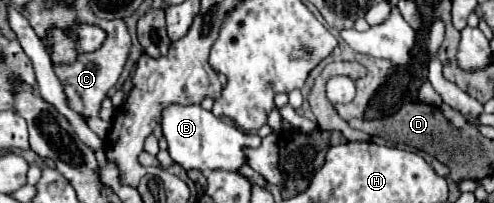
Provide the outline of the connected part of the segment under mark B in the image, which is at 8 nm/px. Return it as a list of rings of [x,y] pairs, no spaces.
[[[182,104],[164,106],[160,126],[168,142],[168,152],[172,160],[180,164],[184,170],[196,168],[200,172],[212,172],[212,170],[236,172],[246,162],[244,148],[260,146],[260,136],[246,134],[238,130],[234,124],[228,124],[222,118],[216,118],[212,112],[196,104],[194,106],[182,106]]]

